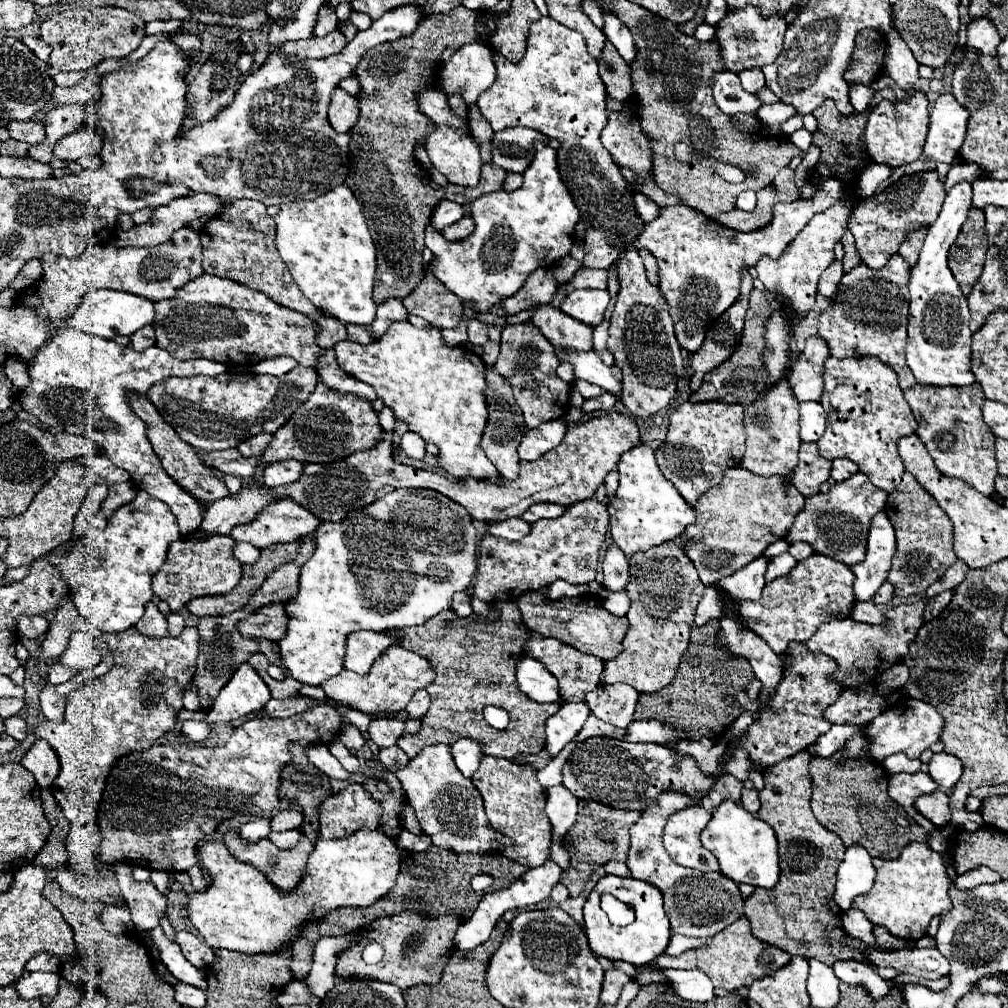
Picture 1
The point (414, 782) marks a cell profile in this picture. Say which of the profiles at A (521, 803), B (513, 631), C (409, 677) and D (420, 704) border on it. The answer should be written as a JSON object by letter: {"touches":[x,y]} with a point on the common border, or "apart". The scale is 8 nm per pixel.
{"A":{"touches":[488,819]},"B":{"touches":[428,745]},"C":"apart","D":"apart"}

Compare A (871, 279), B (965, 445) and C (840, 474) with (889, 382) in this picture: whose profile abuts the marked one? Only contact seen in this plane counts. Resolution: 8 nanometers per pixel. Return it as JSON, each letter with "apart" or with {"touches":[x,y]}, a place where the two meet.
{"A":{"touches":[878,360]},"B":{"touches":[911,410]},"C":{"touches":[848,459]}}

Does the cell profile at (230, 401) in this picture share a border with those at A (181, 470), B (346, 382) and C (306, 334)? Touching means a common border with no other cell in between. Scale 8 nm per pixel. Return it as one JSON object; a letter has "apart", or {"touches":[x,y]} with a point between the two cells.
{"A":{"touches":[169,424]},"B":{"touches":[316,373]},"C":{"touches":[306,366]}}

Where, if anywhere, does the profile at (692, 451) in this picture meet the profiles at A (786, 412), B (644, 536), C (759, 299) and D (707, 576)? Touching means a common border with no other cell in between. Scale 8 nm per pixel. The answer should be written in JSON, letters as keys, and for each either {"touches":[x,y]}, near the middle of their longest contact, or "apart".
{"A":{"touches":[745,435]},"B":{"touches":[670,481]},"C":{"touches":[719,401]},"D":{"touches":[717,484]}}

